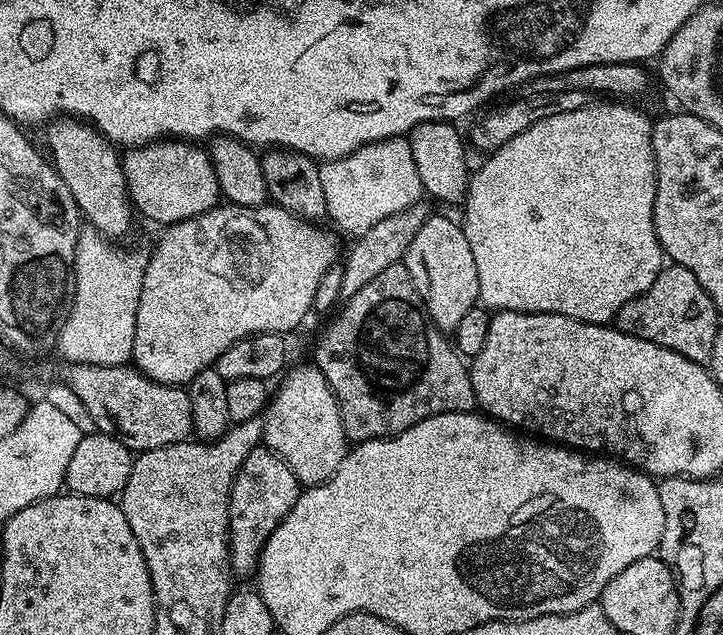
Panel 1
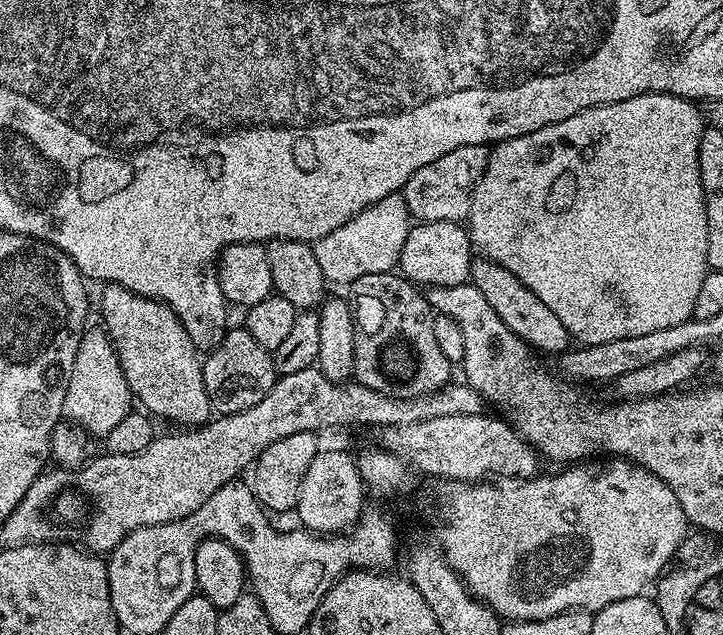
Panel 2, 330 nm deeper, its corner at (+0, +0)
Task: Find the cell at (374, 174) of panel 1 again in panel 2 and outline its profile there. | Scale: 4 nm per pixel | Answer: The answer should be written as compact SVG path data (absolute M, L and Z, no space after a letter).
M403 195L387 196L374 202L366 210L354 214L338 230L315 241L318 266L322 266L325 281L350 286L362 274L382 274L393 271L399 265L402 246L410 227L408 207Z

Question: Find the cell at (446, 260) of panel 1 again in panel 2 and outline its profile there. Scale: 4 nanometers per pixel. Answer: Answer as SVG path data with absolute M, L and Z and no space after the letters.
M454 220L416 222L406 234L398 268L404 279L411 280L417 286L437 288L467 284L474 267L472 251L474 252L474 245L463 223Z

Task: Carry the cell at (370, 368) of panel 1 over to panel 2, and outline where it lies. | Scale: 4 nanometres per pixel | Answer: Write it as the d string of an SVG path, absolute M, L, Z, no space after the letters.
M395 271L362 274L350 285L354 318L354 380L390 398L418 398L449 383L453 365L438 350L425 293Z

